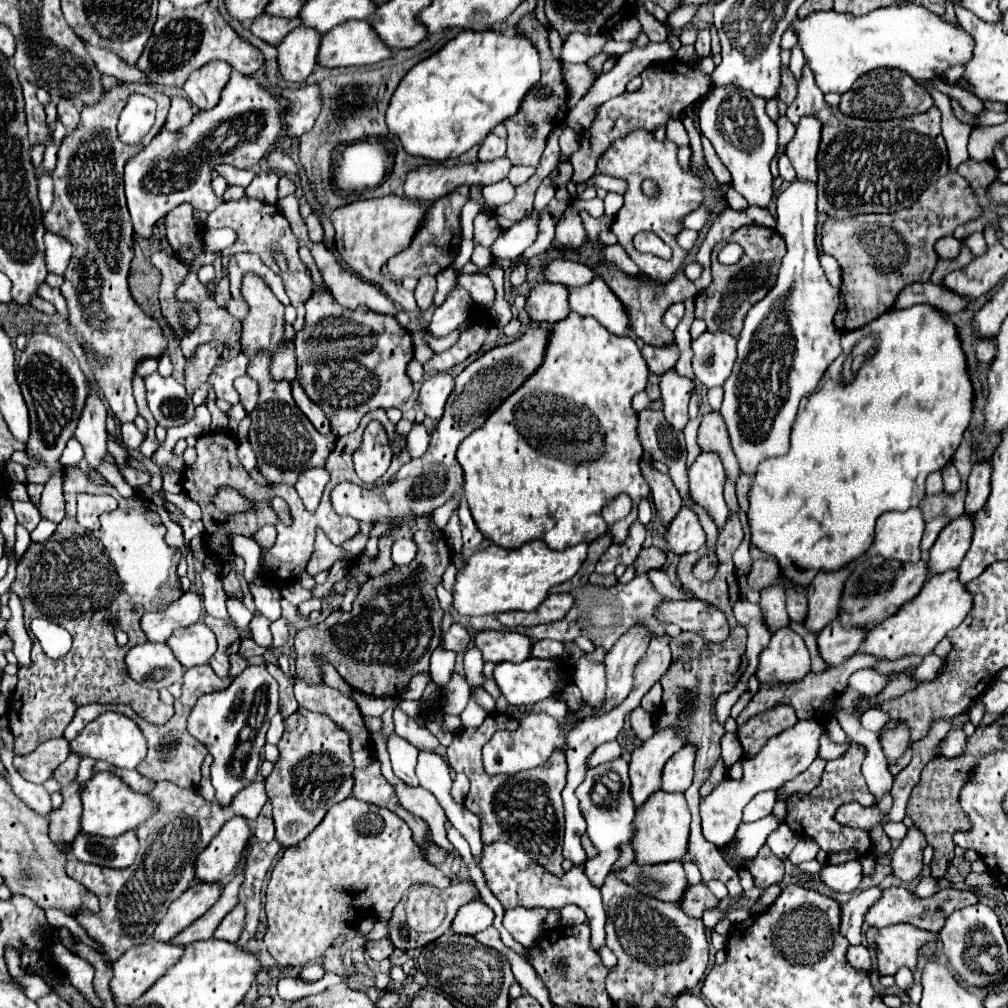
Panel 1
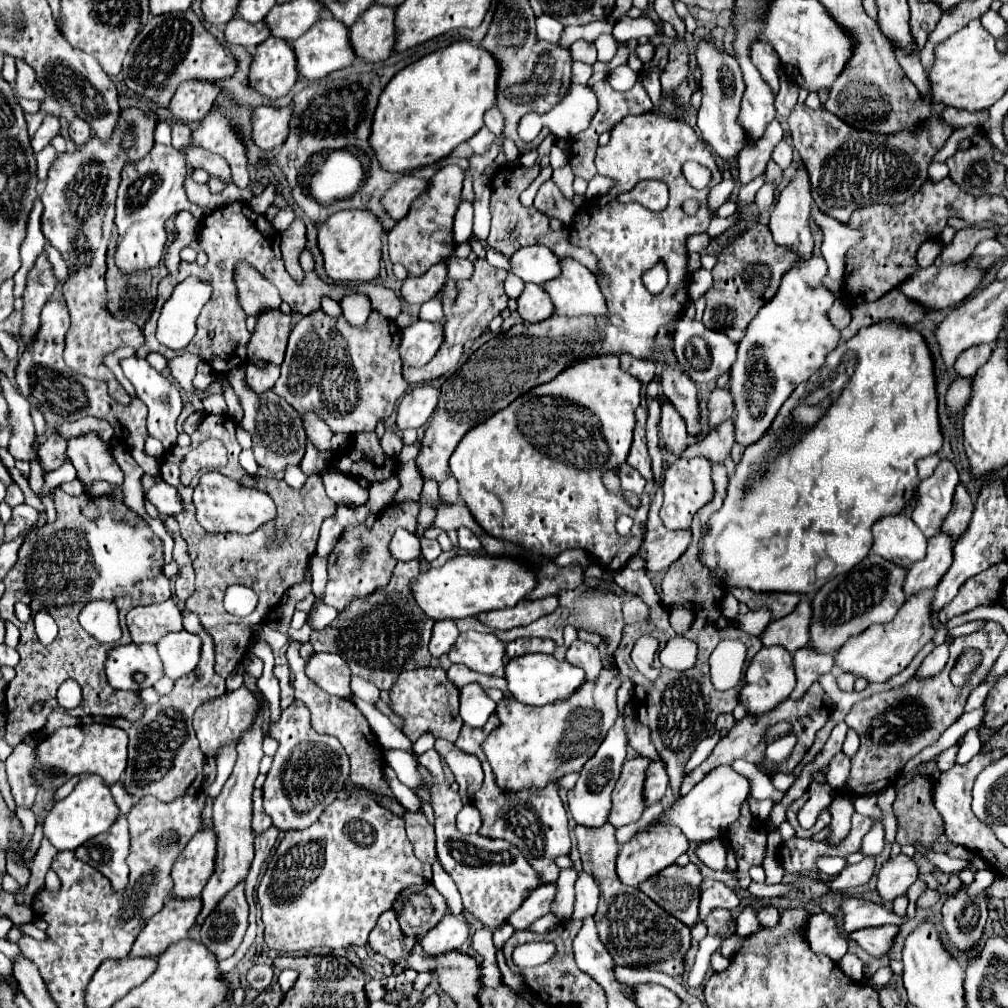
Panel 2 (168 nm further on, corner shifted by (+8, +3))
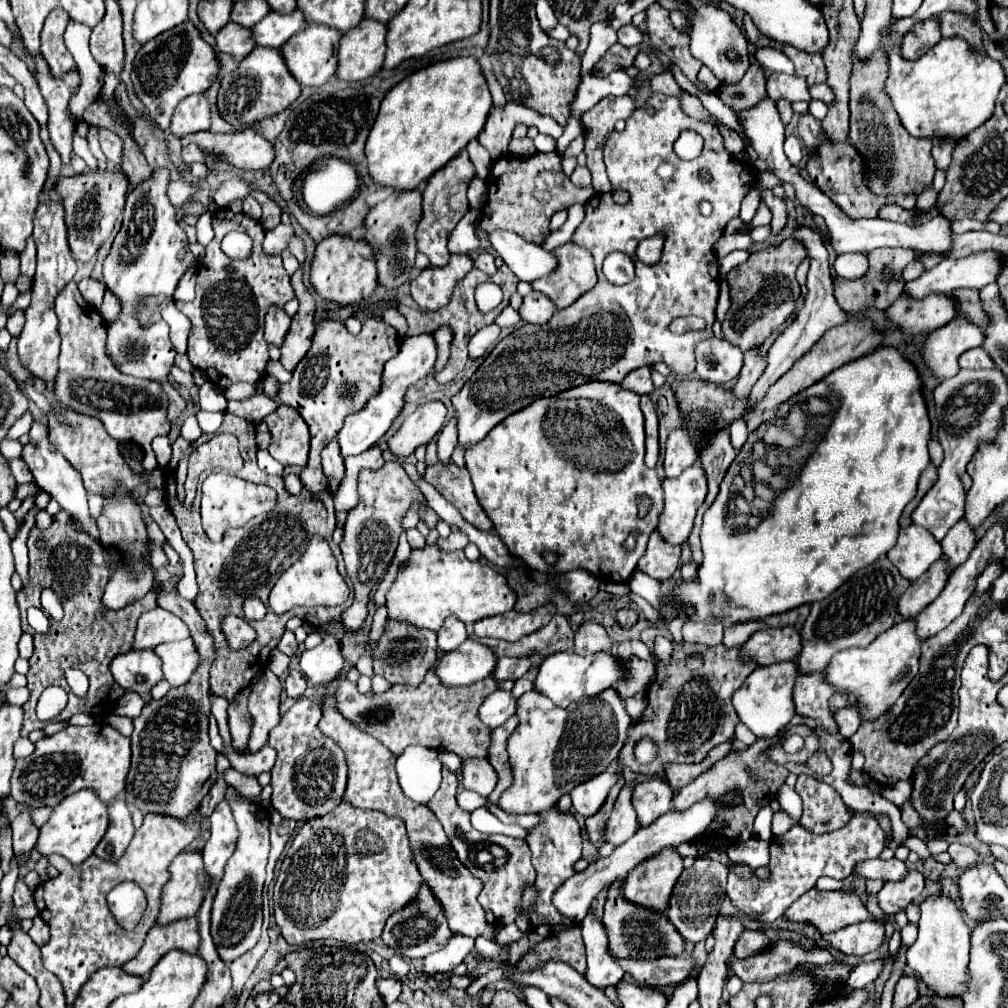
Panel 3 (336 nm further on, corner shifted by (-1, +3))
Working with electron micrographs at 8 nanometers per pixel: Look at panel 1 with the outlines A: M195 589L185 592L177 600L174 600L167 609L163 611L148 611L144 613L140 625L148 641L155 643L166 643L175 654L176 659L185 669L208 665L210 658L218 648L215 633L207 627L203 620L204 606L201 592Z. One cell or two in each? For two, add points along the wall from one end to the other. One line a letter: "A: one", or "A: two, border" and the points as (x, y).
A: two, border (202, 620), (200, 619), (189, 625), (179, 627), (170, 635), (166, 642)

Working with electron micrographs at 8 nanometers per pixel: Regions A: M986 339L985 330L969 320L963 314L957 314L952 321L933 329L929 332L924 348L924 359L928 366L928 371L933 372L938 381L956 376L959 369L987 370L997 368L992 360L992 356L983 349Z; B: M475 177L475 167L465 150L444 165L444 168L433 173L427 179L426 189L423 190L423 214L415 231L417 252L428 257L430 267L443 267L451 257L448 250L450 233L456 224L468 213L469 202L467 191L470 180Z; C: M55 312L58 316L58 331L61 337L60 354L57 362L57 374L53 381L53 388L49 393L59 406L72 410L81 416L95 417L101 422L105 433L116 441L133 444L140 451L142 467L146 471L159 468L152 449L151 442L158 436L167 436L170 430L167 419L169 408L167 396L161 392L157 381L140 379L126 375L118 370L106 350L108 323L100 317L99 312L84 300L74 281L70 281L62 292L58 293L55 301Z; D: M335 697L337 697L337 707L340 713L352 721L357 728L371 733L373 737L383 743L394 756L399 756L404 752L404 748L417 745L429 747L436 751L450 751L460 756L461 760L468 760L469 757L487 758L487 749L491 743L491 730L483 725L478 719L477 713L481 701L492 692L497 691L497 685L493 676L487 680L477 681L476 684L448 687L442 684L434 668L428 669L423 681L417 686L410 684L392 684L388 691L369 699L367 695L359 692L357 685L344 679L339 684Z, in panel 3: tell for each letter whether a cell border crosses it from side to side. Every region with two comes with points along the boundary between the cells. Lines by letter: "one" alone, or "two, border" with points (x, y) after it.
A: two, border (981, 347), (969, 348), (959, 356), (958, 365), (961, 368)
B: one
C: one
D: one

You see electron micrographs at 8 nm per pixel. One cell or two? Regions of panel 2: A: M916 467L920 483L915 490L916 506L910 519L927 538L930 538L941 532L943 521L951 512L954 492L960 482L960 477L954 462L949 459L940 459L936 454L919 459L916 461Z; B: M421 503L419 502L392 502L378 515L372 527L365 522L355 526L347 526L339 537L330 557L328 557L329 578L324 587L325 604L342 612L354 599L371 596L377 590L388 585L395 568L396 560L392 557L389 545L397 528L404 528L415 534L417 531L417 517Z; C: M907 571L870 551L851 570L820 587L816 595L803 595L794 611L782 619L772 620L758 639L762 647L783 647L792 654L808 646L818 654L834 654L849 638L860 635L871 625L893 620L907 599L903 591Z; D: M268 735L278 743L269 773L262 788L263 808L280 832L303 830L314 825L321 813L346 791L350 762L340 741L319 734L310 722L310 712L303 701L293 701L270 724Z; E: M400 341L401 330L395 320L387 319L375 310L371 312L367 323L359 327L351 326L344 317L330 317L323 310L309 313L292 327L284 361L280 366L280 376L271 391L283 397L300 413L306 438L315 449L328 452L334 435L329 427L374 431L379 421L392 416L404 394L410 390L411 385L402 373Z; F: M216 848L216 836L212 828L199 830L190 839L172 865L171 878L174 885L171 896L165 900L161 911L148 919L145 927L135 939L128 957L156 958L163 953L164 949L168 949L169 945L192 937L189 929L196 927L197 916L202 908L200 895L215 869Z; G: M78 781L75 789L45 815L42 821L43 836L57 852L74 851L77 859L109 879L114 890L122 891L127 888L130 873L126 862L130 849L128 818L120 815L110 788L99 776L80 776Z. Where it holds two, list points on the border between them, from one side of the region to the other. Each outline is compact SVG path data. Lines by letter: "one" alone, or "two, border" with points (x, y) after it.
A: two, border (940, 459), (931, 473), (920, 480)
B: one
C: two, border (811, 597), (809, 621), (808, 645)
D: one
E: two, border (302, 416), (306, 412), (313, 412), (328, 428)
F: two, border (171, 896), (179, 899), (199, 898)
G: two, border (120, 815), (107, 830), (93, 836), (74, 852)

